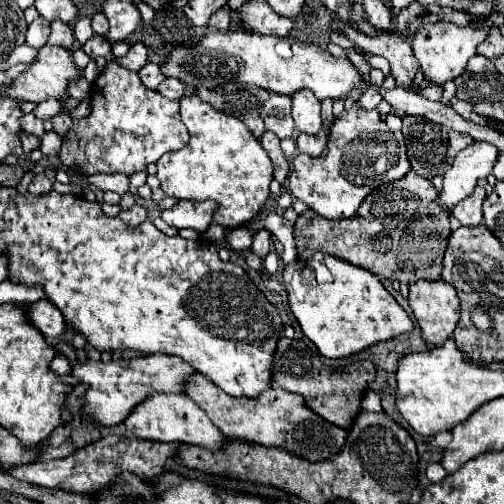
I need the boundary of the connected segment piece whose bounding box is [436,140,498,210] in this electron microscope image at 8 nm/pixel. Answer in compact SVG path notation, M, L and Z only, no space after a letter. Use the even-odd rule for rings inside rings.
M476 140L472 146L462 150L452 168L444 174L444 186L436 196L436 204L444 210L452 210L458 202L468 198L480 178L486 178L498 158L498 148Z

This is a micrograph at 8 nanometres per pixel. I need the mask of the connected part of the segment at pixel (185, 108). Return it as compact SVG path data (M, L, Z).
M184 96L180 100L180 114L190 132L190 142L178 152L164 154L156 162L156 178L164 194L172 198L214 200L218 204L214 222L224 228L238 228L256 218L270 196L272 162L266 150L242 120L214 110L198 96Z

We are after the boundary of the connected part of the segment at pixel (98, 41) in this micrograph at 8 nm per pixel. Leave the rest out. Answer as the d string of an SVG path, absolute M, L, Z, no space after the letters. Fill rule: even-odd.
M94 36L94 38L90 38L84 46L82 46L82 50L94 60L94 58L106 58L108 62L114 62L116 60L116 56L112 54L112 44L108 42L108 40L104 40L102 36Z

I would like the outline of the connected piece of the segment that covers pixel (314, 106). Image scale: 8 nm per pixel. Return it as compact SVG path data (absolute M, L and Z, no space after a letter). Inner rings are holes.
M298 90L292 94L292 118L298 132L316 134L322 126L320 100L310 90Z

